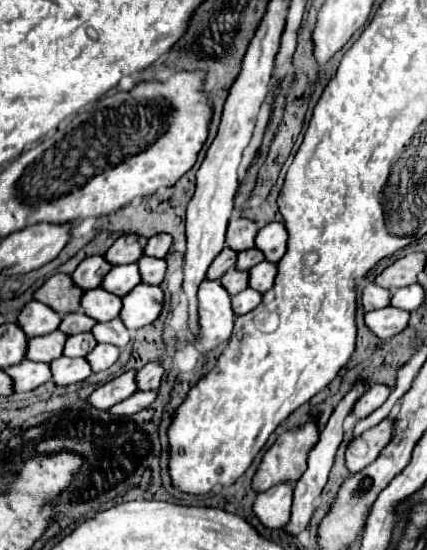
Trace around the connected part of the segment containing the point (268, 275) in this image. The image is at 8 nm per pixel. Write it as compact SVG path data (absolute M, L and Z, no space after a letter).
M260 262L260 264L256 264L250 272L248 272L248 276L250 276L250 280L248 280L248 286L250 288L254 288L256 292L268 292L270 288L272 288L272 284L274 284L274 276L276 276L276 264L272 264L272 262Z

